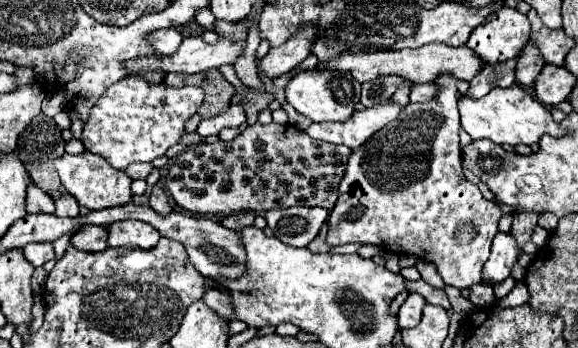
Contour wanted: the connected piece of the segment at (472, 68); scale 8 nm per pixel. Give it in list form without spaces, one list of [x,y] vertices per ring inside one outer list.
[[[427,43],[417,49],[401,49],[401,51],[375,51],[375,53],[343,53],[337,59],[329,63],[319,63],[321,69],[339,69],[339,71],[351,71],[351,75],[359,81],[371,81],[381,75],[399,75],[409,79],[411,83],[433,83],[441,75],[453,75],[455,79],[471,81],[485,65],[467,49],[467,45],[459,47],[447,47],[443,43]]]

